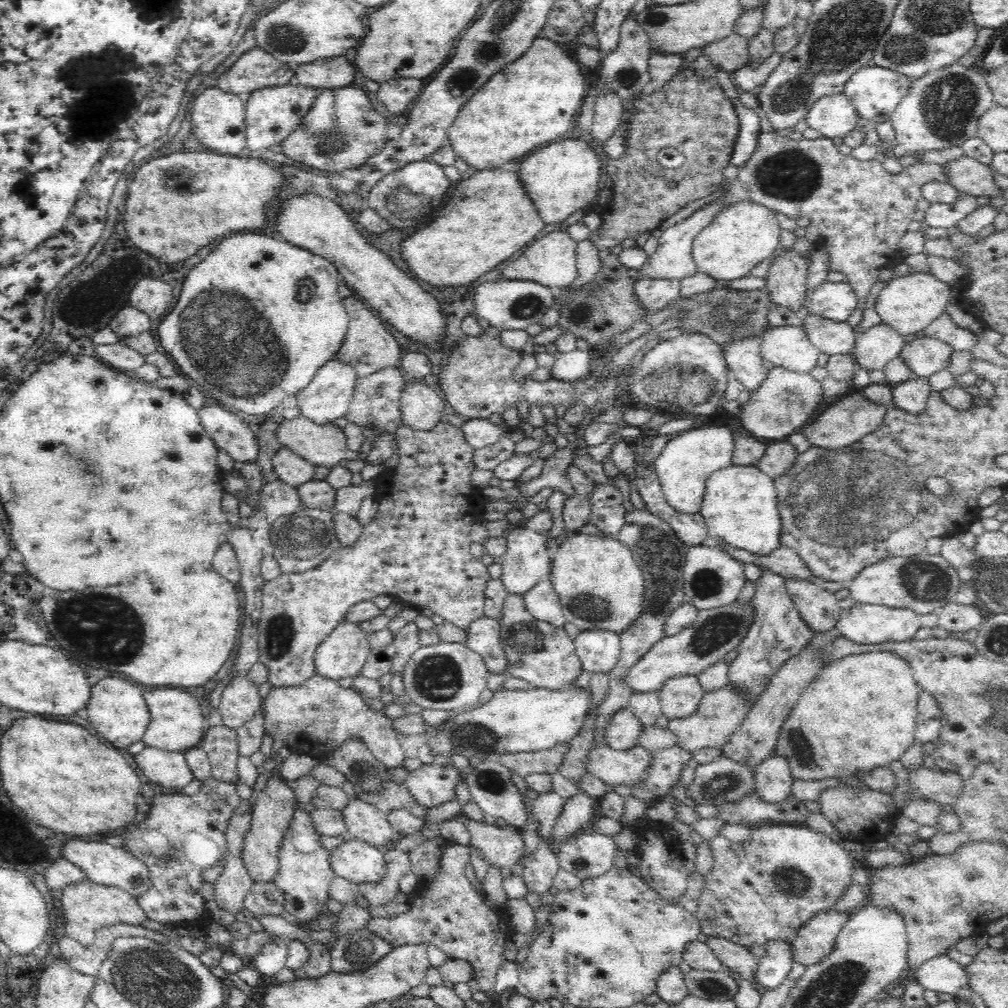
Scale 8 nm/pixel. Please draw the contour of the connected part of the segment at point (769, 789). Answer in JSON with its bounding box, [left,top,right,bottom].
[754,754,795,803]

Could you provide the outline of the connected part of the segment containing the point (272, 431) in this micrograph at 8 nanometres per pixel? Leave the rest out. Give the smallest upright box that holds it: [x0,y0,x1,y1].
[255,414,282,484]

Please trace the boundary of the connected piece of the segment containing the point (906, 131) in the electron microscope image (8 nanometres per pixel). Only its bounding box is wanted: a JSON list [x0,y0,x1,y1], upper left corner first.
[891,63,994,159]

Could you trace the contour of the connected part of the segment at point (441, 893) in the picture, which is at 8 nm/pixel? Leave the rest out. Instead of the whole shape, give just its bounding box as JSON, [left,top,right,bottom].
[365,844,508,996]

